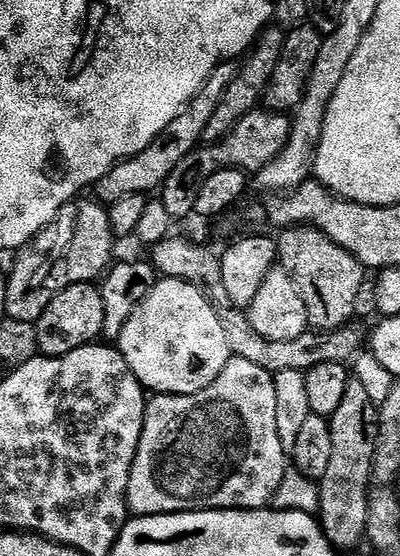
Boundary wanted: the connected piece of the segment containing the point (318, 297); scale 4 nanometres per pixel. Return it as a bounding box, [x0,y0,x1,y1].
[277,226,364,330]

